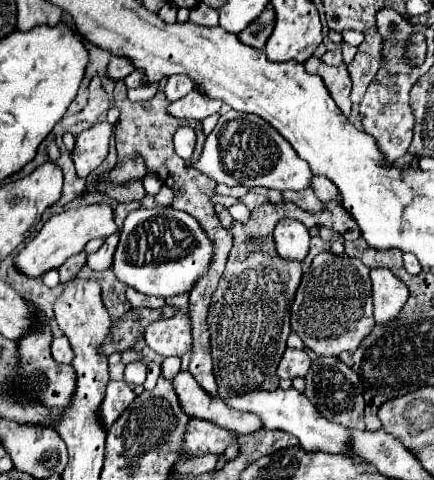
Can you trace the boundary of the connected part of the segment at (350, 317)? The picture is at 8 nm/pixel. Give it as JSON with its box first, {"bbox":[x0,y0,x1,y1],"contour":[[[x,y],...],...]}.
{"bbox":[292,251,374,357],"contour":[[[332,251],[318,253],[308,273],[302,275],[302,283],[296,291],[292,303],[292,331],[304,341],[308,349],[312,349],[318,355],[330,357],[330,355],[340,355],[342,351],[358,349],[358,345],[372,331],[372,327],[374,327],[374,317],[372,317],[372,293],[370,293],[370,267],[348,255],[334,255]]]}

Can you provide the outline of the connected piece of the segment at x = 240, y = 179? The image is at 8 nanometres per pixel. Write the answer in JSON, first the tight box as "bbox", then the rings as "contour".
{"bbox":[194,109,314,191],"contour":[[[234,109],[220,115],[214,131],[206,137],[202,155],[198,157],[194,167],[216,183],[224,183],[228,187],[260,185],[278,191],[304,191],[312,187],[314,177],[310,165],[298,157],[292,145],[278,131],[274,131],[268,121],[252,113],[238,113]]]}

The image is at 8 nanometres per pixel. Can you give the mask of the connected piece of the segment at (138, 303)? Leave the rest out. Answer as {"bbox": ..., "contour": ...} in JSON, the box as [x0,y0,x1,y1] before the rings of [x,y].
{"bbox":[126,287,164,309],"contour":[[[130,287],[126,289],[126,299],[132,305],[132,309],[136,309],[136,307],[152,307],[152,309],[164,307],[164,301],[160,297],[146,297],[146,295],[138,293],[136,289],[130,289]]]}

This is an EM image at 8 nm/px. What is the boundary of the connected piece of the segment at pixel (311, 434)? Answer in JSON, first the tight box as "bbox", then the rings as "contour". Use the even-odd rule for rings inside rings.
{"bbox":[226,387,350,453],"contour":[[[294,387],[290,389],[274,389],[274,391],[248,391],[244,395],[226,397],[226,405],[238,411],[250,411],[258,415],[266,429],[280,429],[286,433],[292,433],[300,439],[300,447],[304,451],[324,451],[324,453],[350,453],[348,451],[348,437],[350,431],[338,423],[332,423],[324,419],[314,405],[308,401],[308,397]]]}

